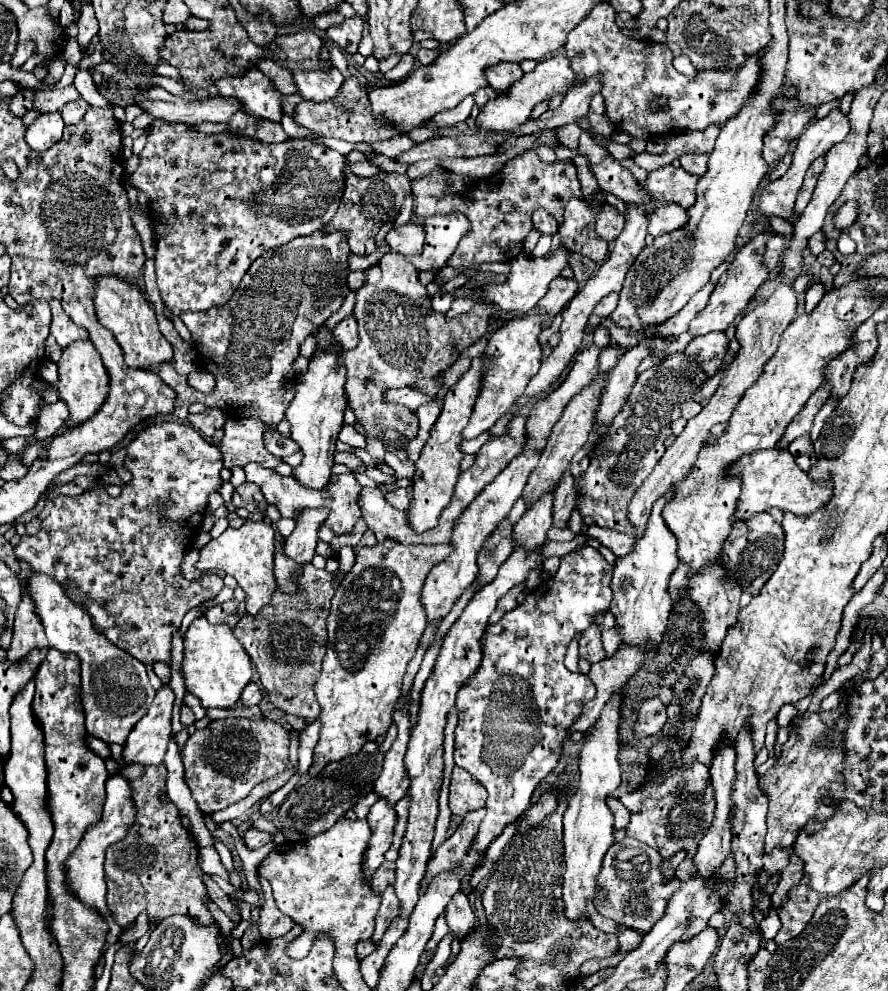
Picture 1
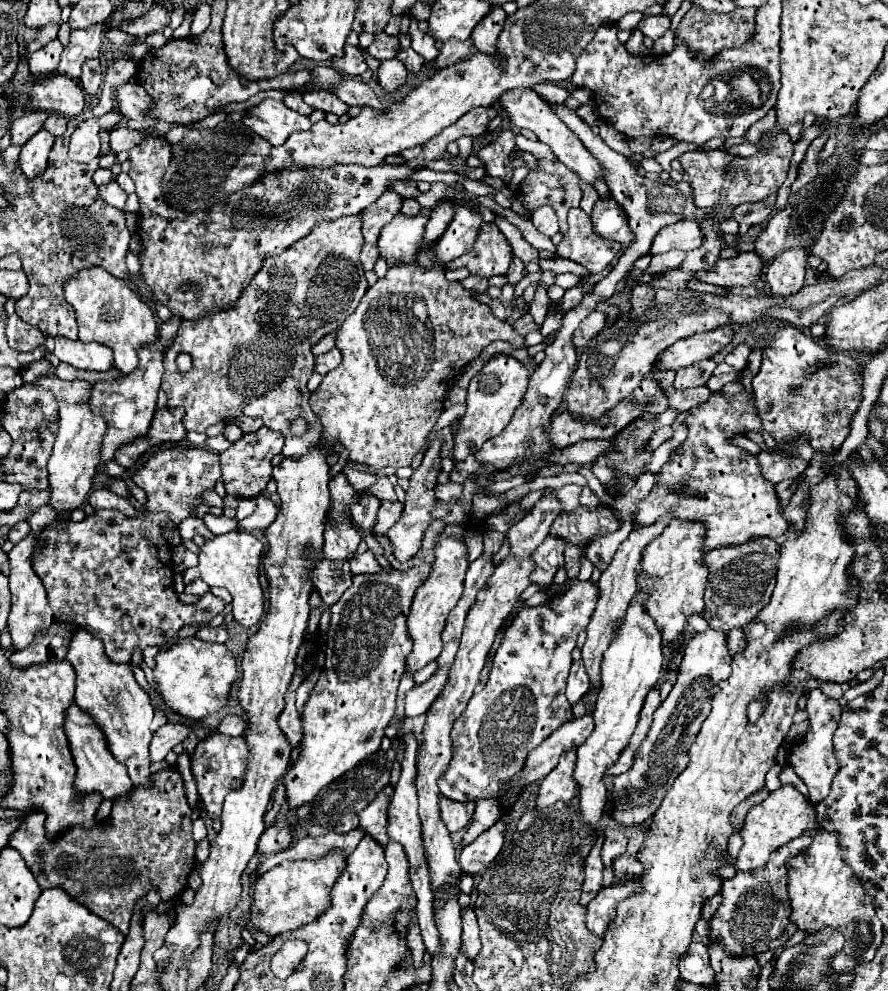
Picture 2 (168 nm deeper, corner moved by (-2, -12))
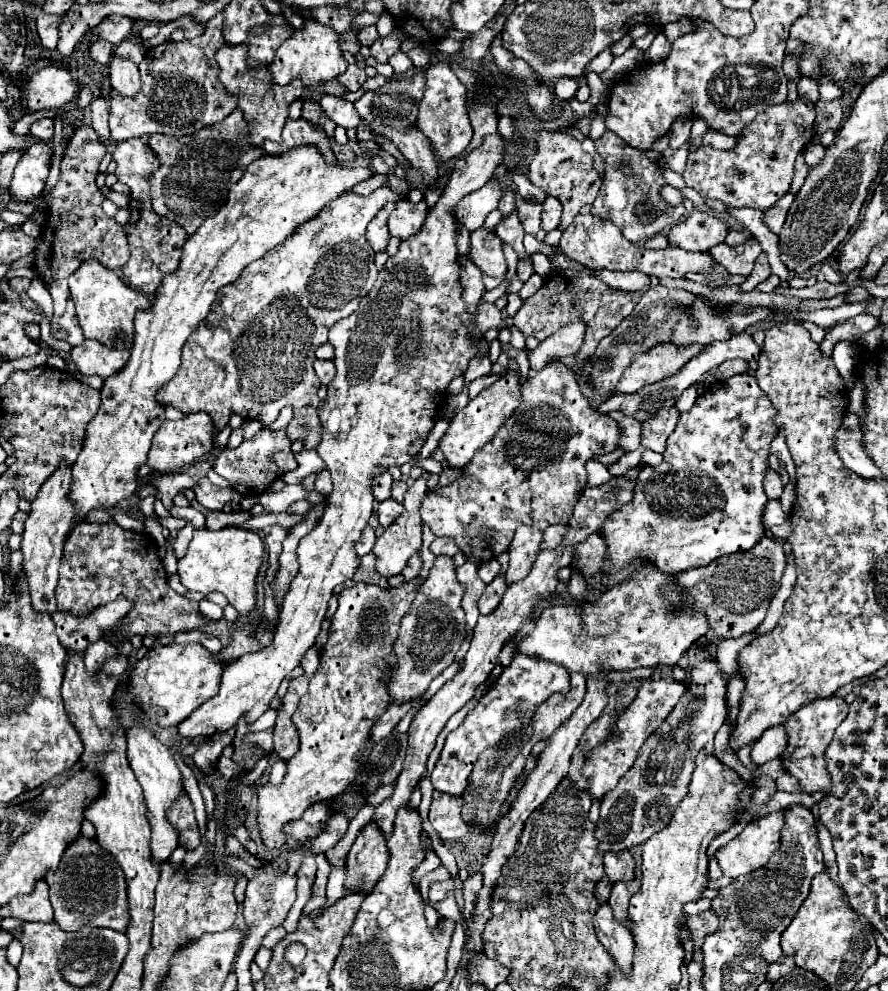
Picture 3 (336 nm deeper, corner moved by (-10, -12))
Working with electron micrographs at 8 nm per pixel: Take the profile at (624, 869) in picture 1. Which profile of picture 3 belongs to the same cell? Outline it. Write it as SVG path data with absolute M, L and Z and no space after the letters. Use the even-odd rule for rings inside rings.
M603 904L597 910L593 924L599 942L613 956L615 964L619 964L619 968L629 972L633 960L633 936L619 920L615 920L609 904Z

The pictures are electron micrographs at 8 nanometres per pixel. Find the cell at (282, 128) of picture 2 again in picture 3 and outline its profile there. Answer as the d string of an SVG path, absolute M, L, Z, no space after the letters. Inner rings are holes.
M305 118L287 120L287 126L283 128L283 142L275 144L271 140L265 140L263 148L267 150L267 154L281 154L281 152L287 152L289 148L295 148L299 144L317 144L329 164L337 162L331 152L331 144L329 144L327 134L319 126L311 124Z

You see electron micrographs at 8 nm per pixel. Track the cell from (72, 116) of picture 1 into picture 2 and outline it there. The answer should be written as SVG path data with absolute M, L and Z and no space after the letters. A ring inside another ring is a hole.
M51 114L43 124L43 130L51 132L53 136L61 136L65 132L65 128L67 128L67 120L63 116L55 116L55 114Z

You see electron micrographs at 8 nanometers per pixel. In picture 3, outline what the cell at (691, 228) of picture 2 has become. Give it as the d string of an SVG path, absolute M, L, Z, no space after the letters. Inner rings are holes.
M695 210L667 232L667 242L687 252L709 252L725 240L727 232L729 228L717 216Z

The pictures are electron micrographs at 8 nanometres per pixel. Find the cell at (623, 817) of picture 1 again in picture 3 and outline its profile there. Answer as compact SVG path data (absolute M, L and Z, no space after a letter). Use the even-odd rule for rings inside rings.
M607 852L605 854L605 874L611 882L633 880L635 862L631 852Z

